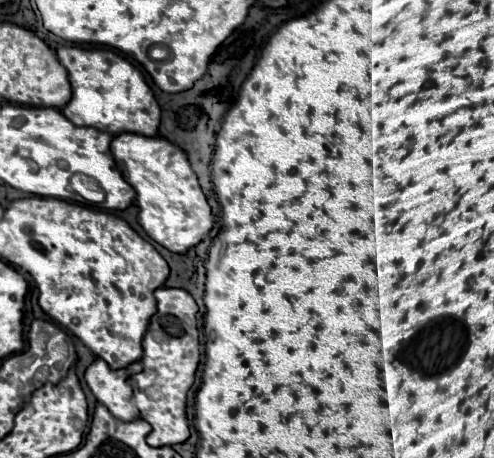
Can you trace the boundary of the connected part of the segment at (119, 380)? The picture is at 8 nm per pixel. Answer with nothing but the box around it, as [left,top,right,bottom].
[86,358,138,422]

